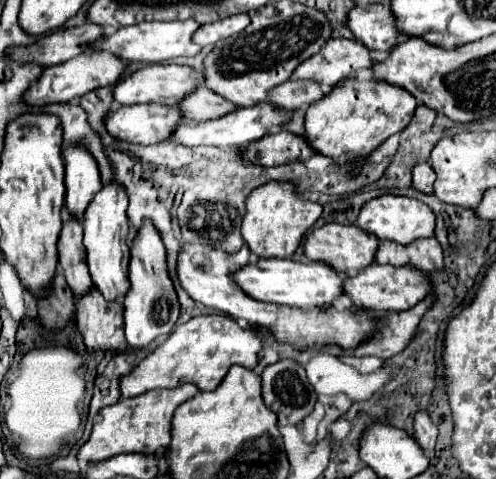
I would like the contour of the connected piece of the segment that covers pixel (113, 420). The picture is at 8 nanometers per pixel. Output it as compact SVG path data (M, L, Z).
M182 384L174 390L150 390L136 398L118 400L114 406L100 410L100 422L94 424L88 442L80 448L80 462L102 462L118 454L158 454L170 442L170 420L174 410L198 392L196 384Z

